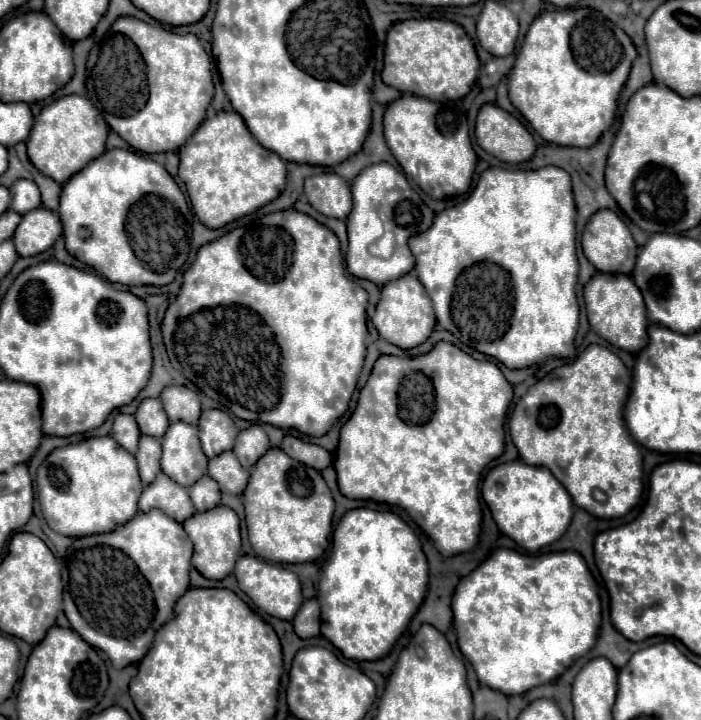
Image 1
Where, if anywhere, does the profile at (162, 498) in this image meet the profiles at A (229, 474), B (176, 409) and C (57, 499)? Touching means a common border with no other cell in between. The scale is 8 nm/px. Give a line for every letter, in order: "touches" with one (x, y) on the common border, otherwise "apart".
A: apart
B: apart
C: touches (138, 499)

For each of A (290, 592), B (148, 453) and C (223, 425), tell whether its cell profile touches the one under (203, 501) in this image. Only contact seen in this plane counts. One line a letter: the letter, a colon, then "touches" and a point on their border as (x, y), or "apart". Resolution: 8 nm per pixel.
A: apart
B: apart
C: apart

